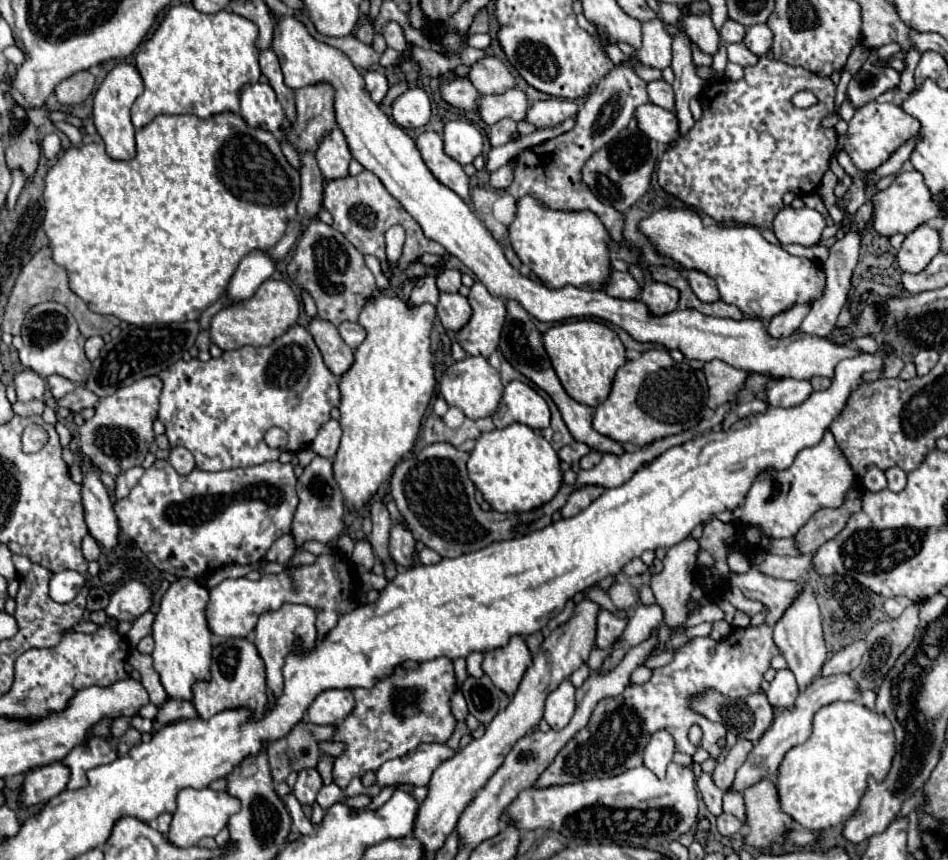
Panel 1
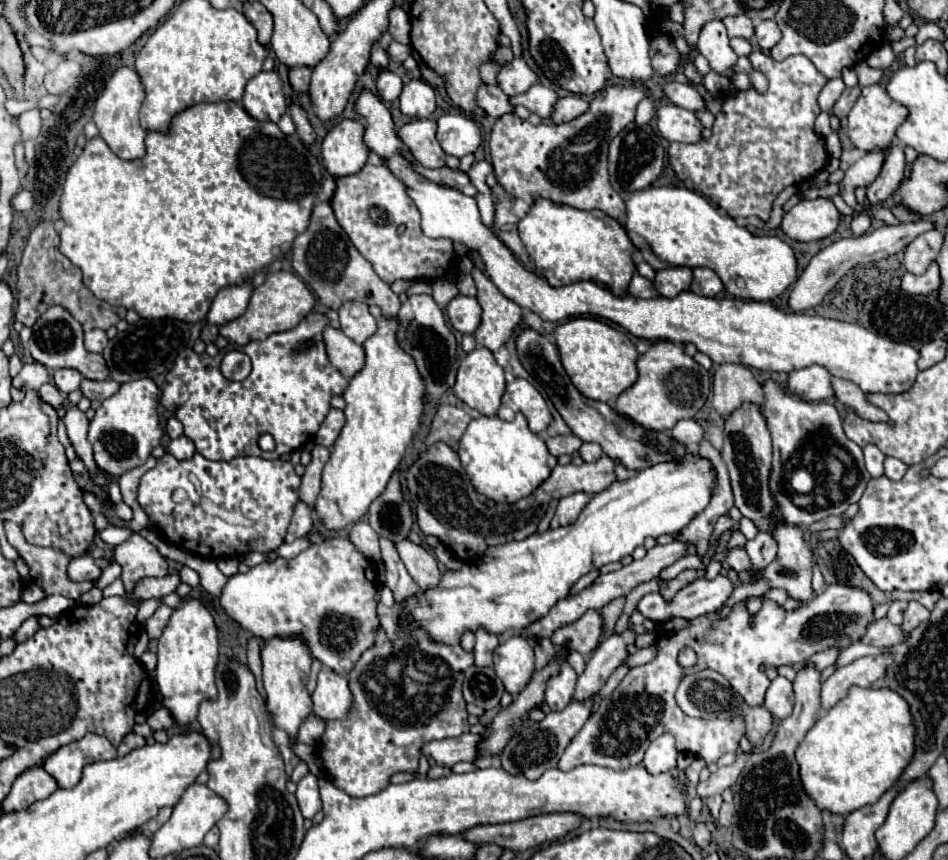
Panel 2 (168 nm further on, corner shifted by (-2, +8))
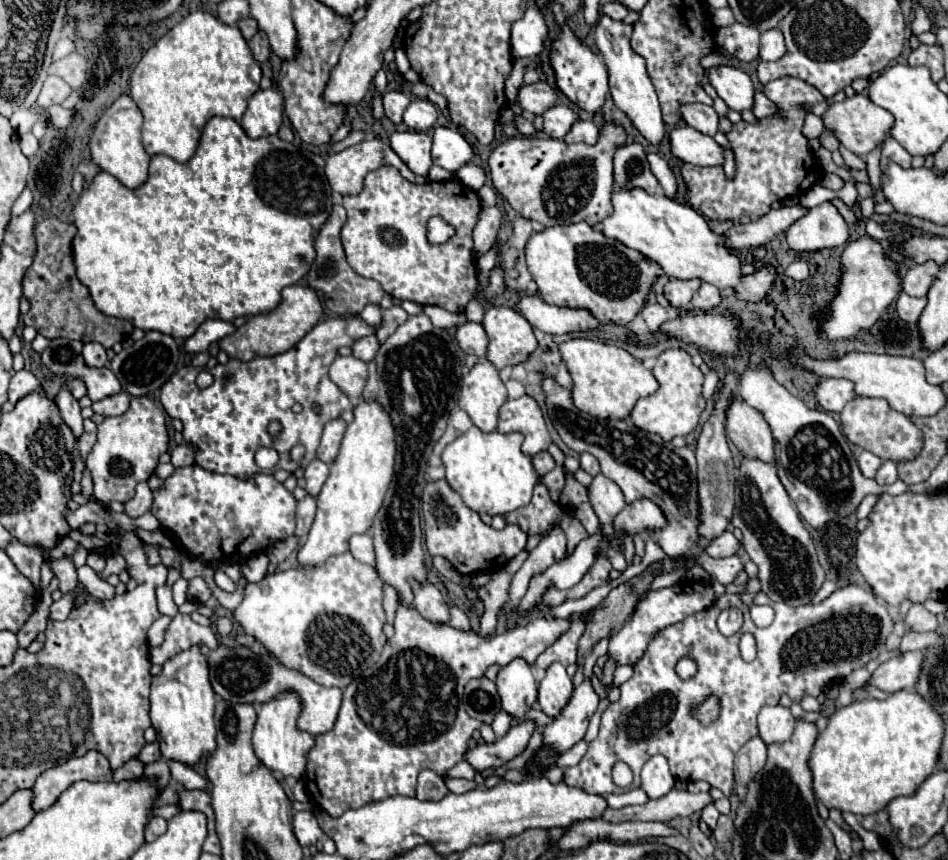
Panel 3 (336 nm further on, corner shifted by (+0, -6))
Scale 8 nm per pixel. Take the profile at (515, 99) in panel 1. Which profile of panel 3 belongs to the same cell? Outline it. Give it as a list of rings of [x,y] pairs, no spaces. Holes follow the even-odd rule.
[[[552,106],[542,114],[544,120],[544,134],[548,134],[550,138],[562,138],[568,128],[578,120],[578,116],[568,108],[568,106]]]

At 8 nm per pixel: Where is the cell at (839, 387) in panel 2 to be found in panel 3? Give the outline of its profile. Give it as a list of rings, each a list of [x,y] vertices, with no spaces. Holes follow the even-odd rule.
[[[854,398],[840,412],[842,432],[850,442],[854,442],[862,450],[870,450],[882,460],[902,462],[912,460],[922,448],[920,430],[900,412],[892,410],[882,398]]]

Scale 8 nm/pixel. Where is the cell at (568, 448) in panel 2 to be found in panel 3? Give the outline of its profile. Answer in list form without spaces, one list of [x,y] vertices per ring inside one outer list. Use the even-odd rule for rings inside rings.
[[[538,452],[536,456],[532,456],[532,464],[534,464],[534,468],[536,468],[536,472],[538,472],[540,476],[548,474],[548,472],[554,470],[554,466],[556,466],[554,458],[550,456],[550,452]]]

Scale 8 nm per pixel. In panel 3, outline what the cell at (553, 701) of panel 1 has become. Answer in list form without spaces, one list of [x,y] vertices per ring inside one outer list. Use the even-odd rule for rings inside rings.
[[[552,664],[538,686],[538,702],[542,712],[550,718],[556,718],[570,702],[572,690],[574,690],[574,684],[566,674],[566,666]]]

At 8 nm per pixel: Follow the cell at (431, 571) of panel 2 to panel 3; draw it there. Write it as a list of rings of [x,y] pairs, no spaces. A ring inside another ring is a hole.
[[[410,578],[410,586],[414,592],[414,608],[432,622],[438,624],[448,624],[450,614],[448,614],[448,606],[442,598],[442,594],[438,592],[438,588],[430,582],[420,582],[416,578]]]

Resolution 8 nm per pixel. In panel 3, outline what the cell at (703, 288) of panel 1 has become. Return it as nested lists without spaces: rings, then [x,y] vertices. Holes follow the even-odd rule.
[[[702,282],[702,286],[698,288],[698,292],[692,298],[692,308],[708,312],[708,310],[712,310],[718,304],[720,304],[720,292],[718,292],[718,288],[714,284]]]

